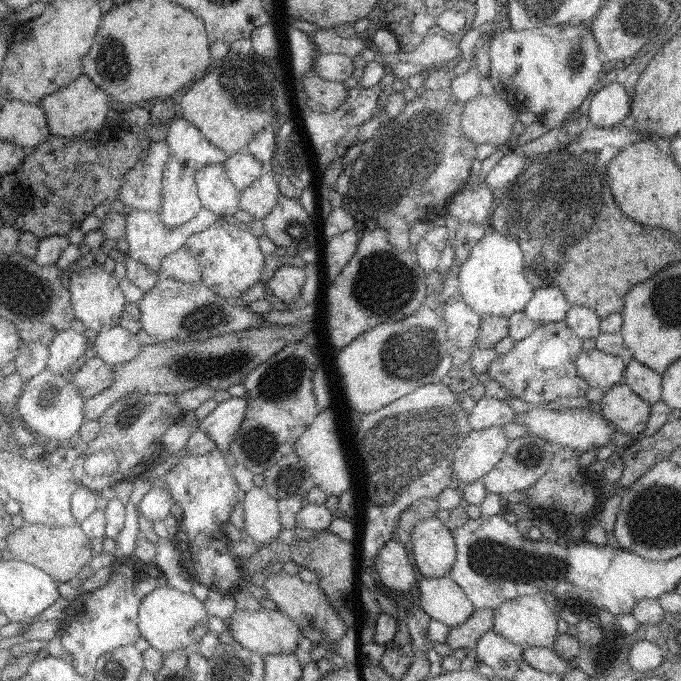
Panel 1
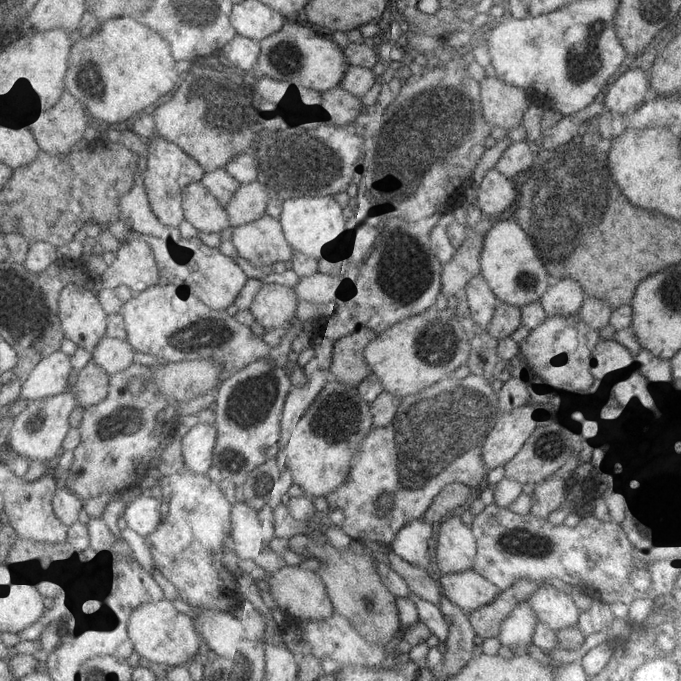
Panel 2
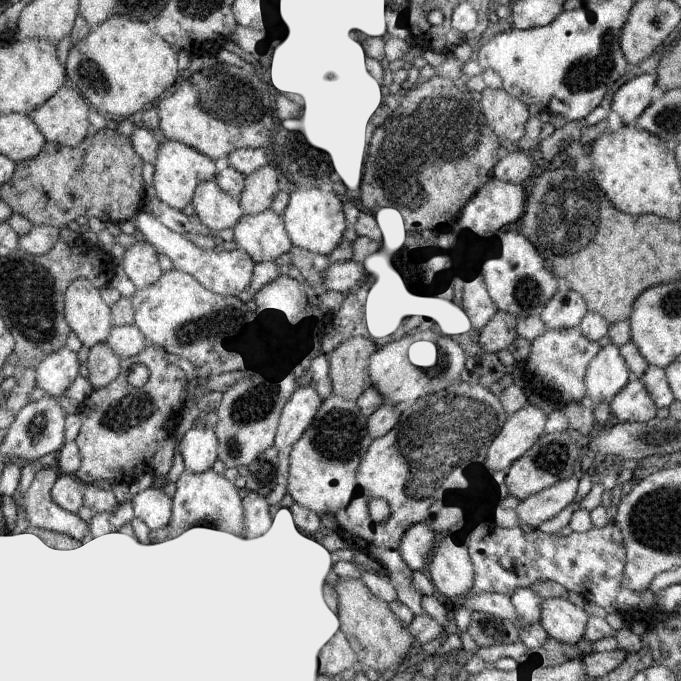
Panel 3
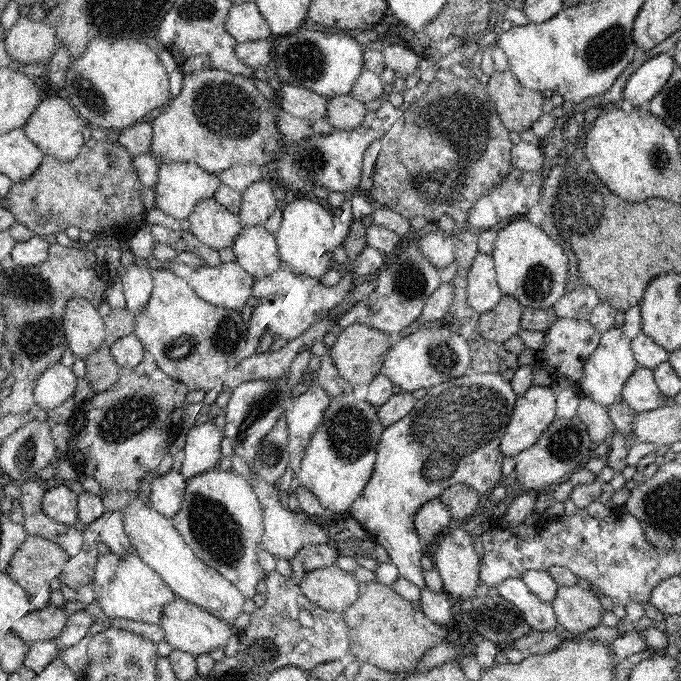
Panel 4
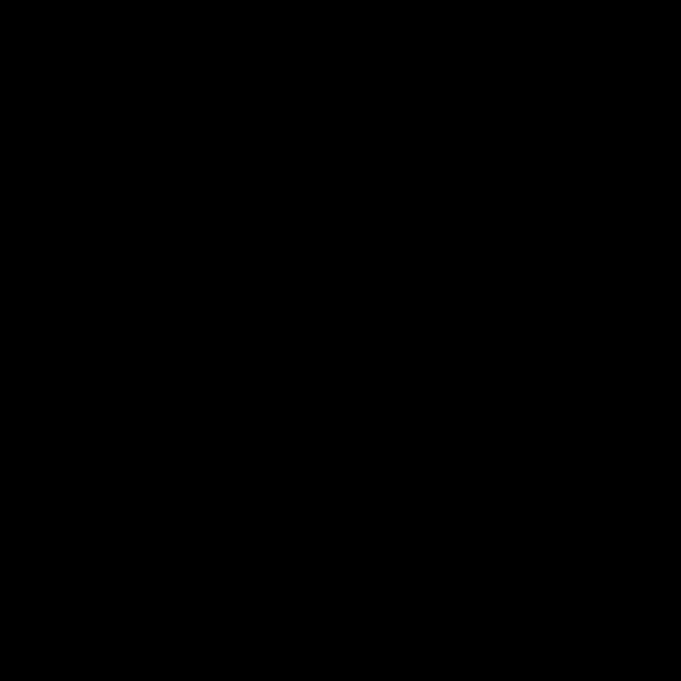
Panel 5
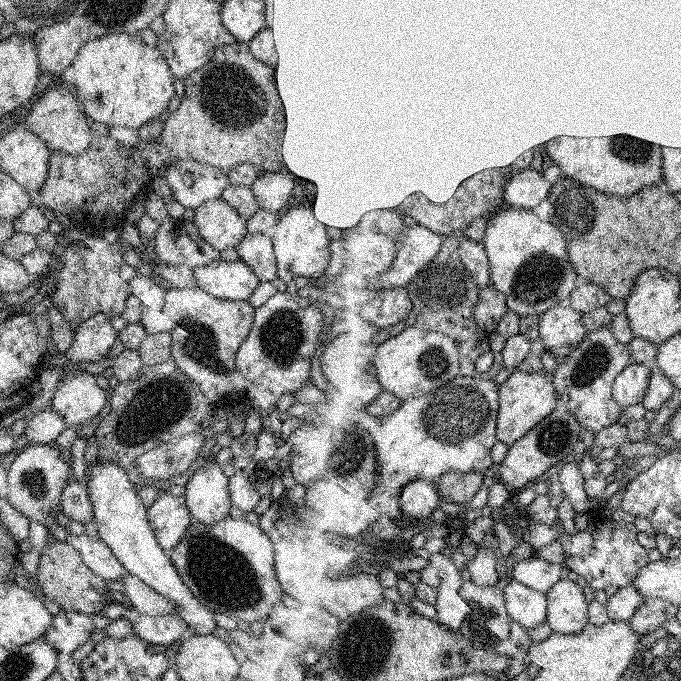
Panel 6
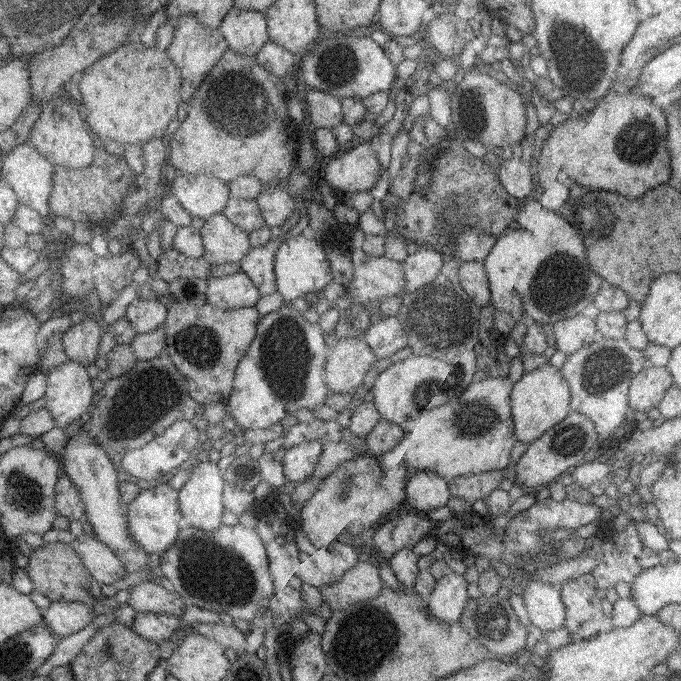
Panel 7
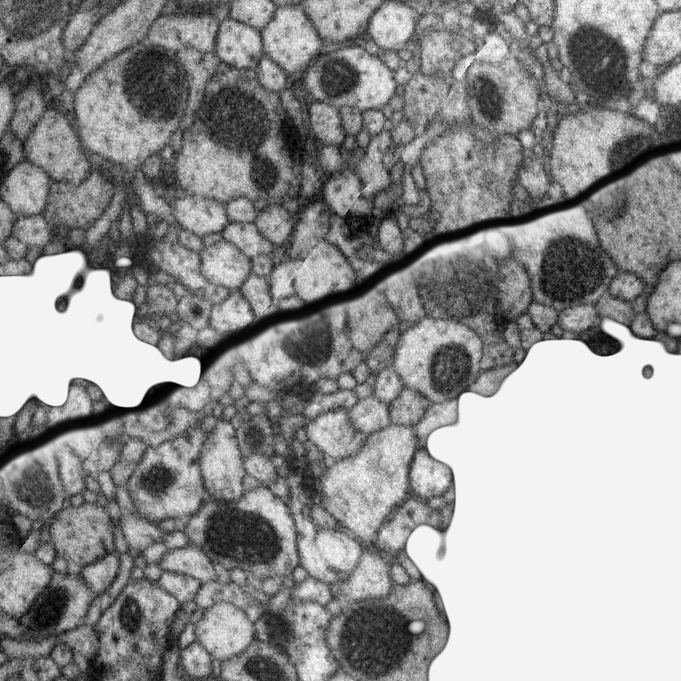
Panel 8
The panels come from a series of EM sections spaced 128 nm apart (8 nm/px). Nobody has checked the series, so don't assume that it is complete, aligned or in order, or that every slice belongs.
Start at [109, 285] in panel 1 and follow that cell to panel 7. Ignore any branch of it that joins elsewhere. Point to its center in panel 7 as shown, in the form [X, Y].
[81, 342]

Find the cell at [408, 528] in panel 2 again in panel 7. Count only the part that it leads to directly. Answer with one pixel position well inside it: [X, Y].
[427, 491]

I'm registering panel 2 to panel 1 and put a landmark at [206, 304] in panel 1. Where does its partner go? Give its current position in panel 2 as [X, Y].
[188, 317]

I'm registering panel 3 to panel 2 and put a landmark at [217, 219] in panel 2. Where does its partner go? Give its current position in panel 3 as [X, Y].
[220, 208]

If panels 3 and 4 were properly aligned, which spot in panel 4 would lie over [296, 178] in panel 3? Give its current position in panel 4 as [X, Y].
[288, 189]

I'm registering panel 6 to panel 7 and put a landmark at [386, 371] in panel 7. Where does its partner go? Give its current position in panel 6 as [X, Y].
[388, 344]

